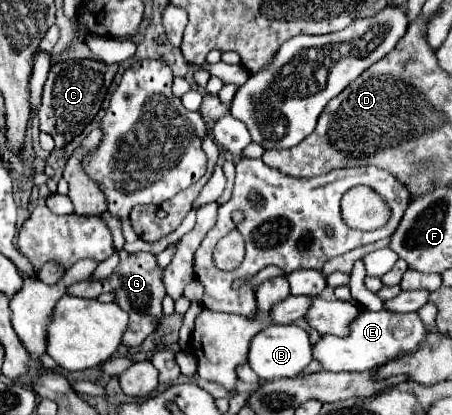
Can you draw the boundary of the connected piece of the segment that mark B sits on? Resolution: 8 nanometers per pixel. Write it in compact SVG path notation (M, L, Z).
M295 324L287 326L269 326L261 330L249 346L249 366L255 370L259 378L275 380L275 378L295 378L301 370L311 362L311 342L303 328Z

